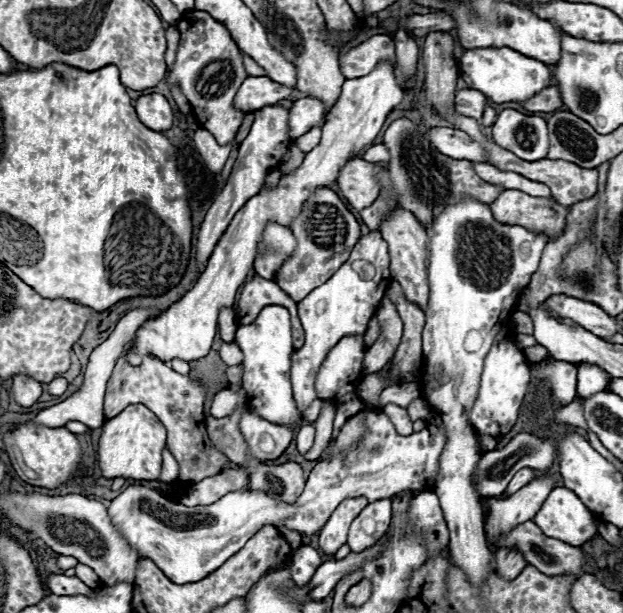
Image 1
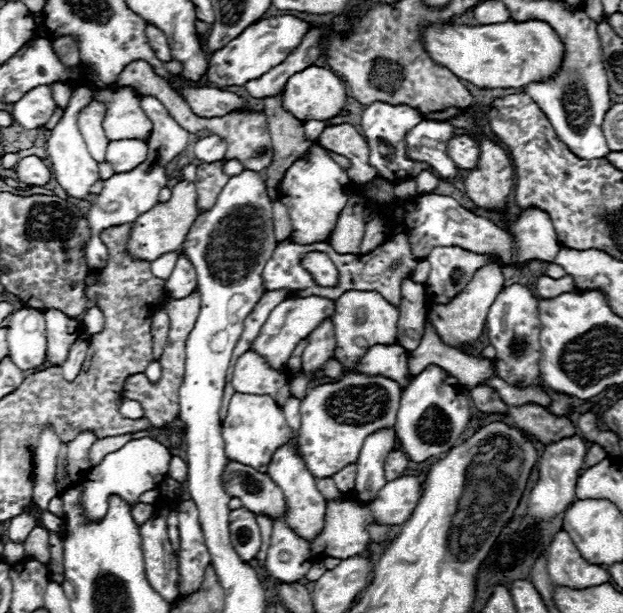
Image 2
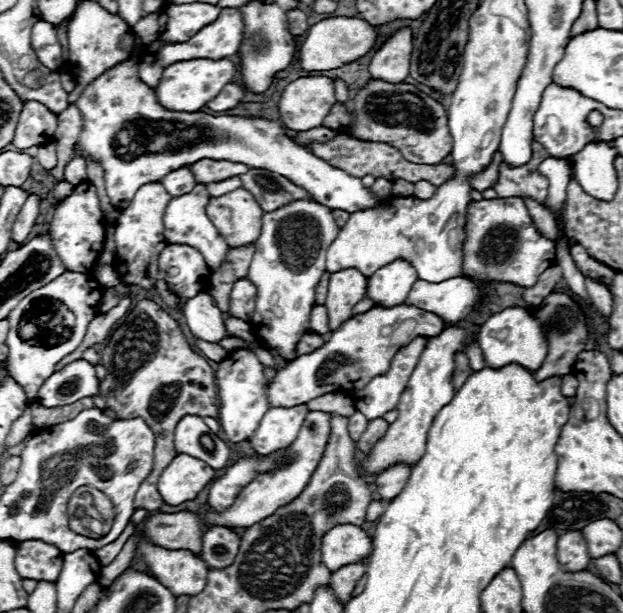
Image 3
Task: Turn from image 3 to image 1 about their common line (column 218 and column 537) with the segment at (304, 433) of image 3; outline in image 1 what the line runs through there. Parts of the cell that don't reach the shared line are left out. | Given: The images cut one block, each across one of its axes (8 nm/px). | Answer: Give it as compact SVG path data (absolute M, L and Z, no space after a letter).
M558 486L550 492L546 502L534 516L534 524L540 526L546 536L576 546L588 542L596 532L592 512L566 486Z

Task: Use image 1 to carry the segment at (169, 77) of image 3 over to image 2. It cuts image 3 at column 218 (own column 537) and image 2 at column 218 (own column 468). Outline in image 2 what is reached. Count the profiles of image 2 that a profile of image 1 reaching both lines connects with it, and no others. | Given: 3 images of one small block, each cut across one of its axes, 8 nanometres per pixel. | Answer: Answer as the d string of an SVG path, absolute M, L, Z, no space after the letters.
M274 16L262 18L256 24L248 26L240 36L230 40L224 48L216 50L208 62L206 78L218 88L222 86L244 86L250 80L260 78L270 68L278 66L286 56L300 44L302 36L308 32L308 24L294 16Z

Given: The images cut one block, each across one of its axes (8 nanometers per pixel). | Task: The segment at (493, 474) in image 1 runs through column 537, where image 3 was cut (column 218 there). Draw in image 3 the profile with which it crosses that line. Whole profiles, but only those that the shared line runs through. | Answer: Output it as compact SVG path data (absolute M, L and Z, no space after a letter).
M184 416L174 432L176 450L184 450L186 454L204 460L214 470L226 468L230 460L230 450L226 442L222 442L200 416Z

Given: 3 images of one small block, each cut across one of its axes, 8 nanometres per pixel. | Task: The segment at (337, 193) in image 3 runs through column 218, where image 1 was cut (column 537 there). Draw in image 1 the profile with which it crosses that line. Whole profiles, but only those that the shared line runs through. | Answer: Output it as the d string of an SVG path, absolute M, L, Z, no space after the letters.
M504 110L492 126L492 138L498 146L528 162L542 160L548 154L548 128L540 116Z

